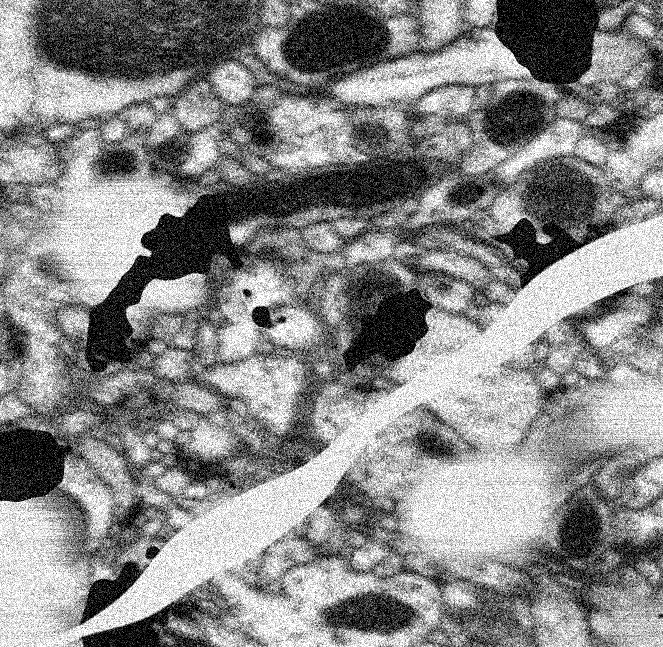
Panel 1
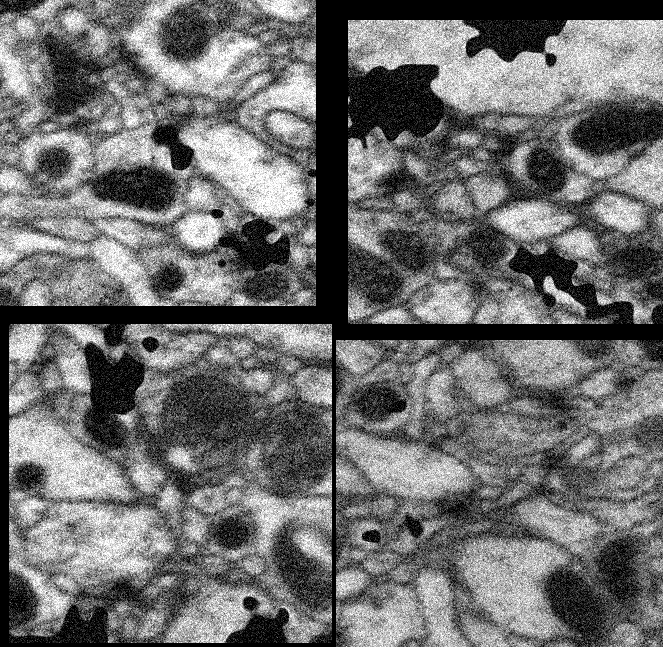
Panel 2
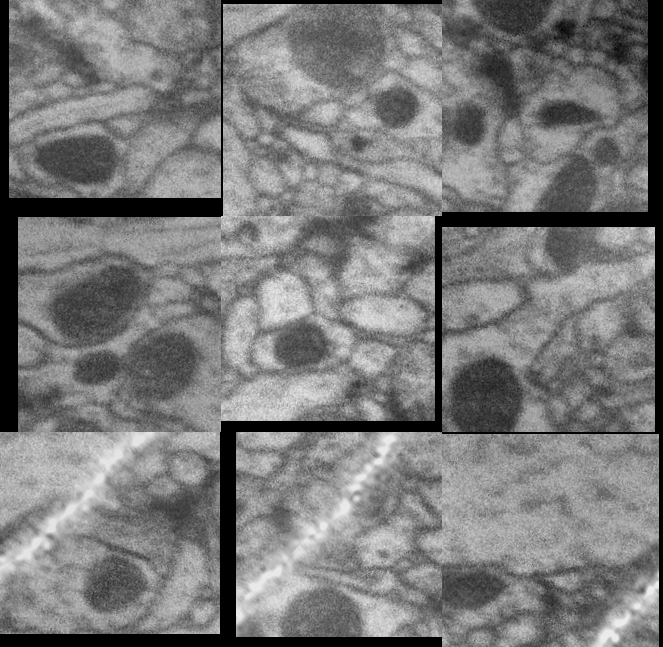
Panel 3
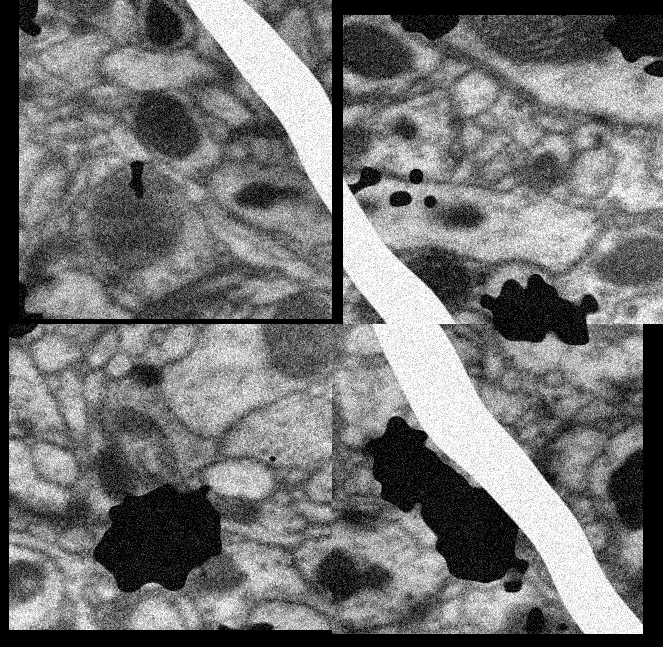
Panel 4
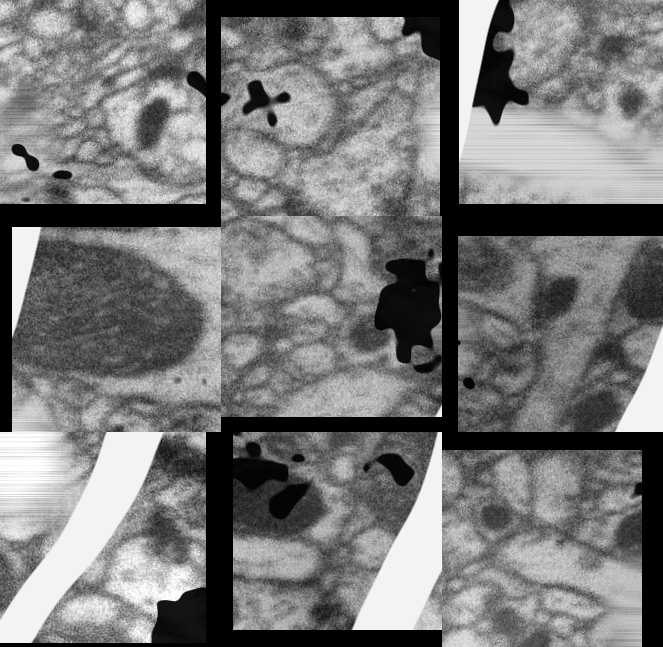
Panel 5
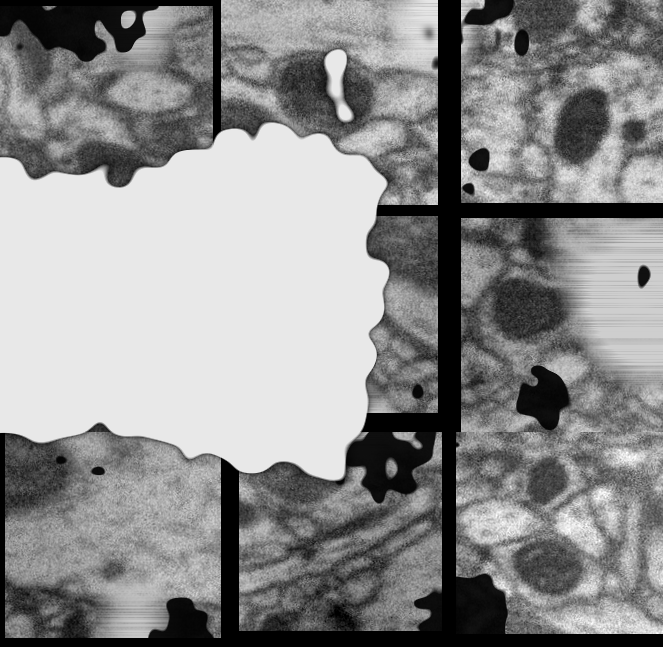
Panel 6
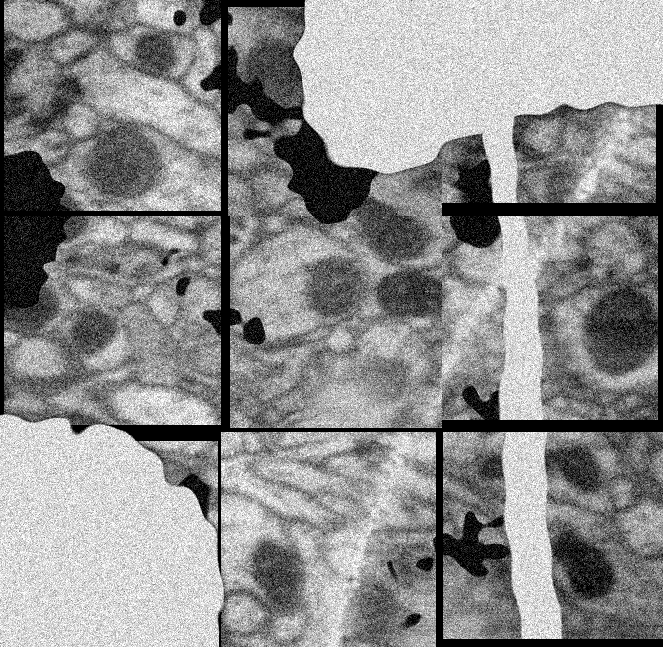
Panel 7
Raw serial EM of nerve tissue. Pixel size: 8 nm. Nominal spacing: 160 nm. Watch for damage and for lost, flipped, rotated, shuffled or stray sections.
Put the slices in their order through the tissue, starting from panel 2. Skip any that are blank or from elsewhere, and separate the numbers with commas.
2, 7, 3, 6, 4, 1, 5

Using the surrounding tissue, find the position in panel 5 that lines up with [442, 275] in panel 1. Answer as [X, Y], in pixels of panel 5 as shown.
[368, 323]

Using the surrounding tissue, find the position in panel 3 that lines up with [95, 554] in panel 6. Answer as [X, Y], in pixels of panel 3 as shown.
[547, 524]

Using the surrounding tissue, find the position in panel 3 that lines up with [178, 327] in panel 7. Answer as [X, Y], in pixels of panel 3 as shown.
[280, 206]

